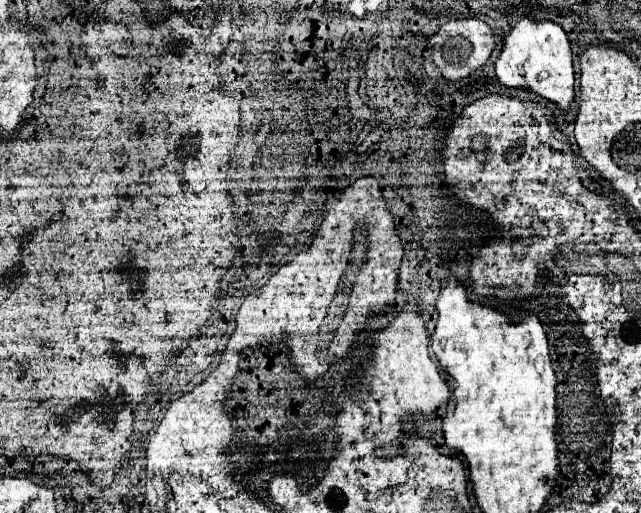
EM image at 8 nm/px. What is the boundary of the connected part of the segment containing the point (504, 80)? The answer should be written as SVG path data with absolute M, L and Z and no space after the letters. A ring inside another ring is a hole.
M521 16L513 22L511 32L505 36L501 56L497 60L497 78L507 88L521 88L559 106L561 112L569 112L575 100L573 90L573 56L571 44L563 28L555 22L537 22L529 16Z

